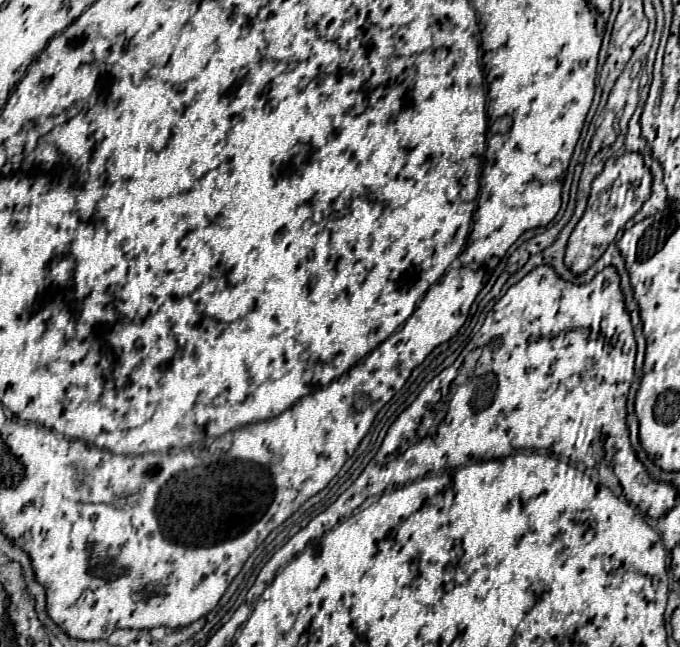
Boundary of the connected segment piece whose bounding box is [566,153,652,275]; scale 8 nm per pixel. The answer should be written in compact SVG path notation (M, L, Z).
M624 153L622 157L612 157L606 161L604 171L592 183L588 207L568 239L566 267L574 275L582 275L602 257L606 247L614 241L616 233L626 225L628 219L632 219L640 211L642 203L650 197L650 185L652 175L646 169L640 153Z

